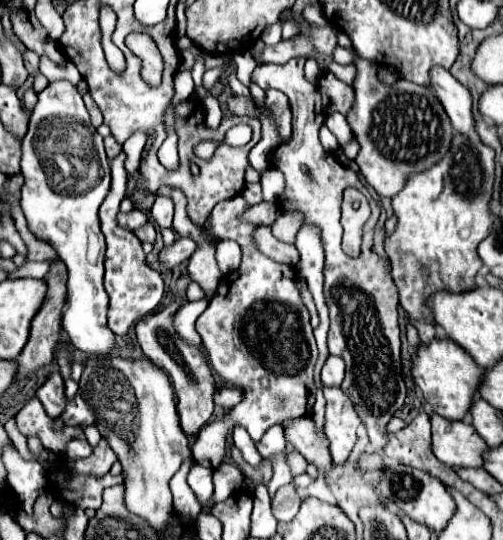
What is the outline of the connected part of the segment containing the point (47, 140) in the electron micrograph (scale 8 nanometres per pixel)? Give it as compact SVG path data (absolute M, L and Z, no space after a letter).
M50 83L38 95L28 131L22 137L20 167L24 175L20 205L28 229L50 243L68 267L68 297L60 317L62 331L76 349L88 355L112 355L116 335L106 325L108 295L102 285L106 243L98 219L100 203L110 189L110 165L102 135L90 125L84 101L72 83Z

